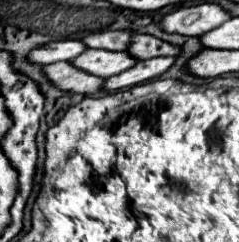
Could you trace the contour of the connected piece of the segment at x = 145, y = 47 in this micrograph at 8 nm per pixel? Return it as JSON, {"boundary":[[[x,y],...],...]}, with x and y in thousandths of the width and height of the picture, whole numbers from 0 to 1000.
{"boundary":[[[573,145],[565,178],[548,178],[540,219],[573,227],[573,244],[632,244],[632,236],[674,236],[674,227],[741,227],[757,211],[749,186],[699,178],[682,161],[657,161],[649,145]]]}

